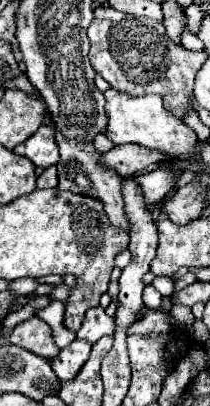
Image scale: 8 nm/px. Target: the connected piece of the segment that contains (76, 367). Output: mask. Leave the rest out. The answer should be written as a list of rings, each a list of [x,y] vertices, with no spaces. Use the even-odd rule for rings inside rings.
[[[80,339],[72,341],[64,349],[60,349],[60,355],[52,361],[52,371],[58,375],[60,381],[74,379],[82,369],[82,365],[88,361],[90,349],[92,345],[86,341],[80,341]]]

